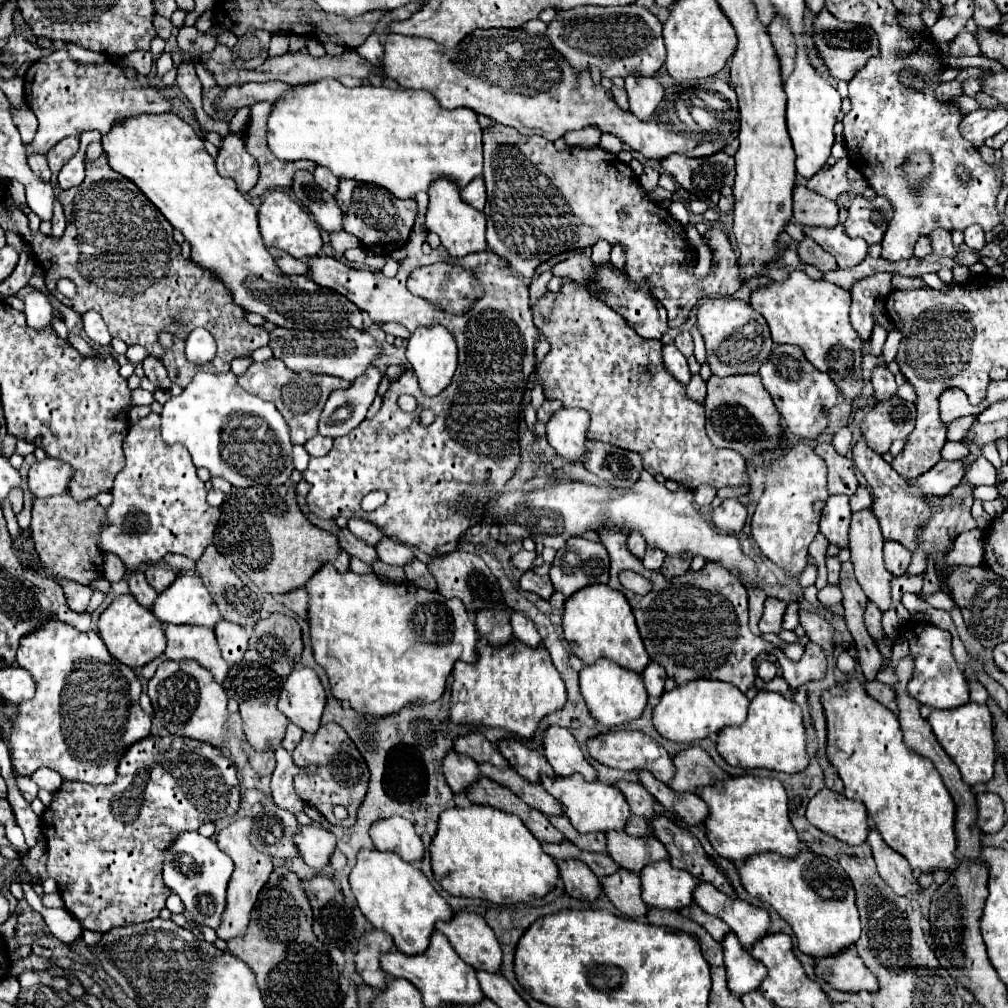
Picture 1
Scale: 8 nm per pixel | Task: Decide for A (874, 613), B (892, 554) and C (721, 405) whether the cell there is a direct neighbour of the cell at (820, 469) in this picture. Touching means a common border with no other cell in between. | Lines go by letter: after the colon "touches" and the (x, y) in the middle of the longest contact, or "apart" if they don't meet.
A: apart
B: apart
C: touches (781, 450)

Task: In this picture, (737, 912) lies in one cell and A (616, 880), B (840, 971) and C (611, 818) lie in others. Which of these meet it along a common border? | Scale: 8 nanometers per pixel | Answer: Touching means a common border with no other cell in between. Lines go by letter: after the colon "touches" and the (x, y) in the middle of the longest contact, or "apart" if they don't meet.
A: apart
B: apart
C: apart

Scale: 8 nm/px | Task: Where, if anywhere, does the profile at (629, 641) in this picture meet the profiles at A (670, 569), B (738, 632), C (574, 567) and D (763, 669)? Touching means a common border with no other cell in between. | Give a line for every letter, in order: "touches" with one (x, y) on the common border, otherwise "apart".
A: apart
B: touches (633, 618)
C: touches (585, 587)
D: apart

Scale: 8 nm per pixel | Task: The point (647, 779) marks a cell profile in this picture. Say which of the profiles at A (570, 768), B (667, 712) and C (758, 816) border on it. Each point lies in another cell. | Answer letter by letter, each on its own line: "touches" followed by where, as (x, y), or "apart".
A: apart
B: apart
C: touches (706, 805)

